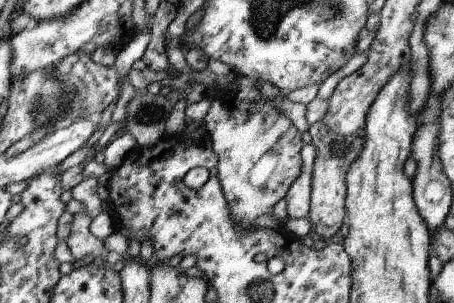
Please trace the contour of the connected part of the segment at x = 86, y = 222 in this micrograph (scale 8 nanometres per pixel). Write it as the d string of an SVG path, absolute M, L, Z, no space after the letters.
M83 210L74 215L71 235L67 240L67 244L73 258L75 258L75 264L85 258L87 254L92 254L94 257L102 256L103 260L105 260L109 253L105 249L103 241L91 234L91 221L92 218Z

